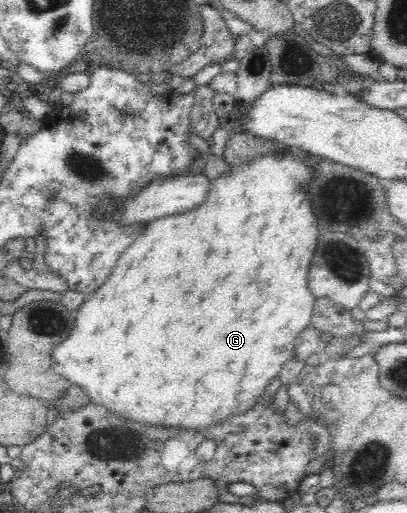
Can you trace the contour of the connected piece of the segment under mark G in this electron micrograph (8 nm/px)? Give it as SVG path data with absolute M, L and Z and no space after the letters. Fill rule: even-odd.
M270 153L252 159L248 165L231 166L228 173L210 180L208 199L196 209L180 215L164 216L146 225L138 241L132 243L118 258L109 277L96 291L85 297L74 317L74 329L51 351L51 364L55 373L69 385L78 386L88 395L92 404L103 405L106 411L123 417L132 423L144 423L150 427L183 429L184 431L204 431L210 425L228 421L250 411L265 394L268 385L278 377L282 367L292 360L294 340L306 327L311 326L314 295L308 290L306 277L310 267L310 257L316 247L316 223L306 201L305 185L311 178L311 169L301 159L289 153Z

